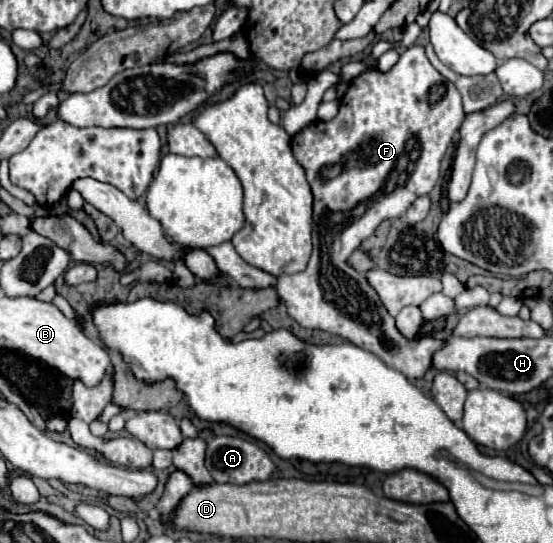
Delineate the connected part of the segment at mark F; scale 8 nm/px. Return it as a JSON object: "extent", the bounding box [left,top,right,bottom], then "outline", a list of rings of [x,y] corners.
{"extent":[278,46,462,380],"outline":[[[410,46],[400,54],[392,70],[380,72],[372,68],[350,80],[348,90],[340,100],[336,118],[332,118],[330,122],[316,120],[292,136],[294,158],[304,166],[314,194],[314,252],[304,272],[278,278],[278,298],[286,304],[288,314],[300,326],[338,334],[352,344],[372,352],[390,368],[396,368],[410,380],[424,376],[424,372],[430,368],[432,354],[436,352],[436,348],[440,348],[442,340],[430,336],[408,340],[400,336],[394,326],[394,318],[386,312],[376,290],[368,284],[368,278],[364,274],[356,272],[348,264],[348,258],[368,236],[372,236],[382,220],[400,218],[418,196],[428,194],[434,188],[440,174],[442,156],[462,120],[462,96],[456,86],[428,62],[422,46]]]}

